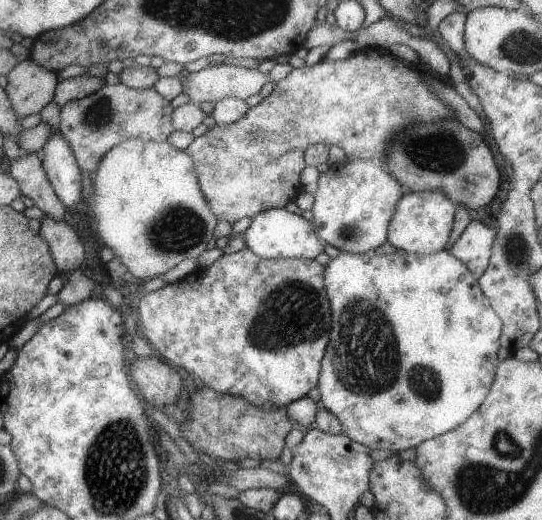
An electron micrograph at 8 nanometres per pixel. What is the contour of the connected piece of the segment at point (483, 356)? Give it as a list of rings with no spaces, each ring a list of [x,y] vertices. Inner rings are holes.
[[[446,249],[428,256],[414,253],[398,254],[397,252],[381,255],[373,251],[369,254],[342,252],[336,258],[332,258],[326,266],[325,289],[330,292],[330,302],[334,302],[334,334],[330,334],[330,350],[326,350],[326,360],[321,362],[318,384],[319,404],[338,417],[343,433],[348,438],[368,446],[370,450],[388,450],[399,453],[456,428],[484,404],[485,398],[490,392],[490,384],[492,384],[492,380],[496,380],[494,372],[497,372],[498,365],[501,364],[498,350],[501,347],[501,330],[504,328],[504,323],[501,315],[490,304],[489,297],[482,289],[480,280],[461,259],[457,259]],[[414,370],[422,370],[422,372],[430,372],[430,374],[438,374],[438,376],[416,376]]]

